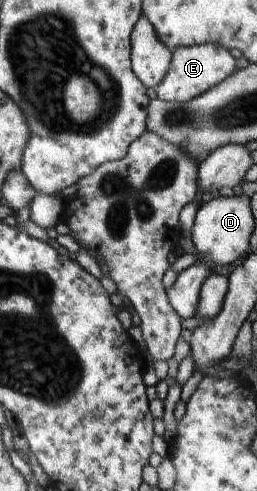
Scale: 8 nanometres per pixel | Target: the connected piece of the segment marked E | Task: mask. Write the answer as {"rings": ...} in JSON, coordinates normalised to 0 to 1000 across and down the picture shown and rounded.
{"rings":[[[833,88],[751,96],[693,96],[665,106],[665,128],[646,155],[615,173],[611,200],[654,208],[732,208],[856,171],[918,145],[918,120],[887,100]]]}

